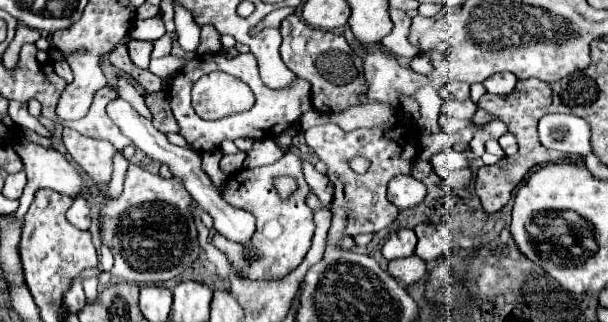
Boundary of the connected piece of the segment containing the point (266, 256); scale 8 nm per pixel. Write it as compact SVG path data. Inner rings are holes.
M285 153L273 165L255 167L255 169L239 169L237 173L229 175L225 187L221 189L221 197L229 205L253 213L257 219L257 229L247 245L227 241L219 233L213 235L211 243L227 255L227 259L237 275L241 275L245 279L253 279L253 281L283 279L297 265L301 265L301 261L305 259L305 255L311 247L315 225L313 225L313 211L305 203L307 193L309 193L309 185L303 179L301 157L297 153ZM281 175L289 175L297 181L297 189L291 193L289 199L281 199L273 185L273 181Z

